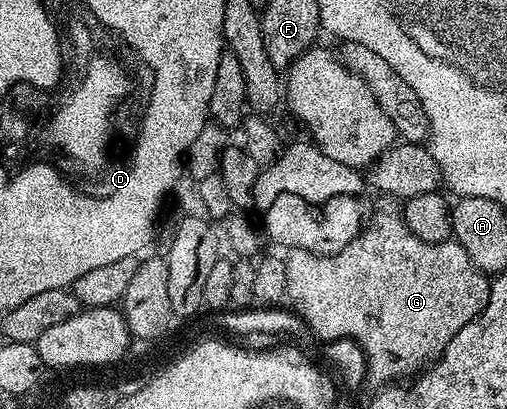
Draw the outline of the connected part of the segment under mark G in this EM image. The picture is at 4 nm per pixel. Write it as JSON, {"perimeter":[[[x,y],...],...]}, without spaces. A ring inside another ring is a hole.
{"perimeter":[[[398,211],[375,212],[372,216],[370,213],[358,234],[345,247],[329,256],[298,250],[288,251],[286,255],[283,260],[285,286],[294,314],[305,328],[307,323],[308,330],[320,336],[323,342],[353,341],[363,352],[366,381],[377,388],[402,381],[399,380],[402,376],[414,377],[438,360],[457,330],[481,314],[491,293],[491,280],[473,266],[455,239],[436,244],[421,242],[421,238],[405,226]]]}

